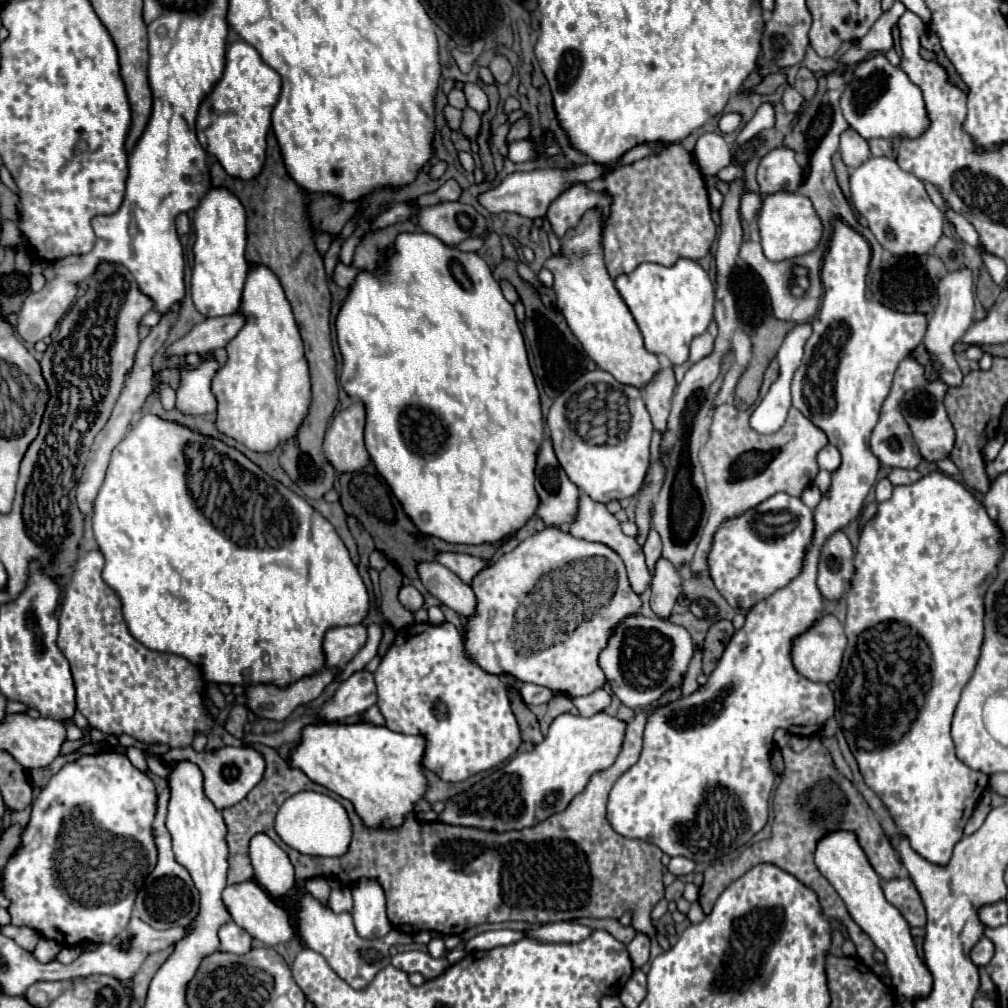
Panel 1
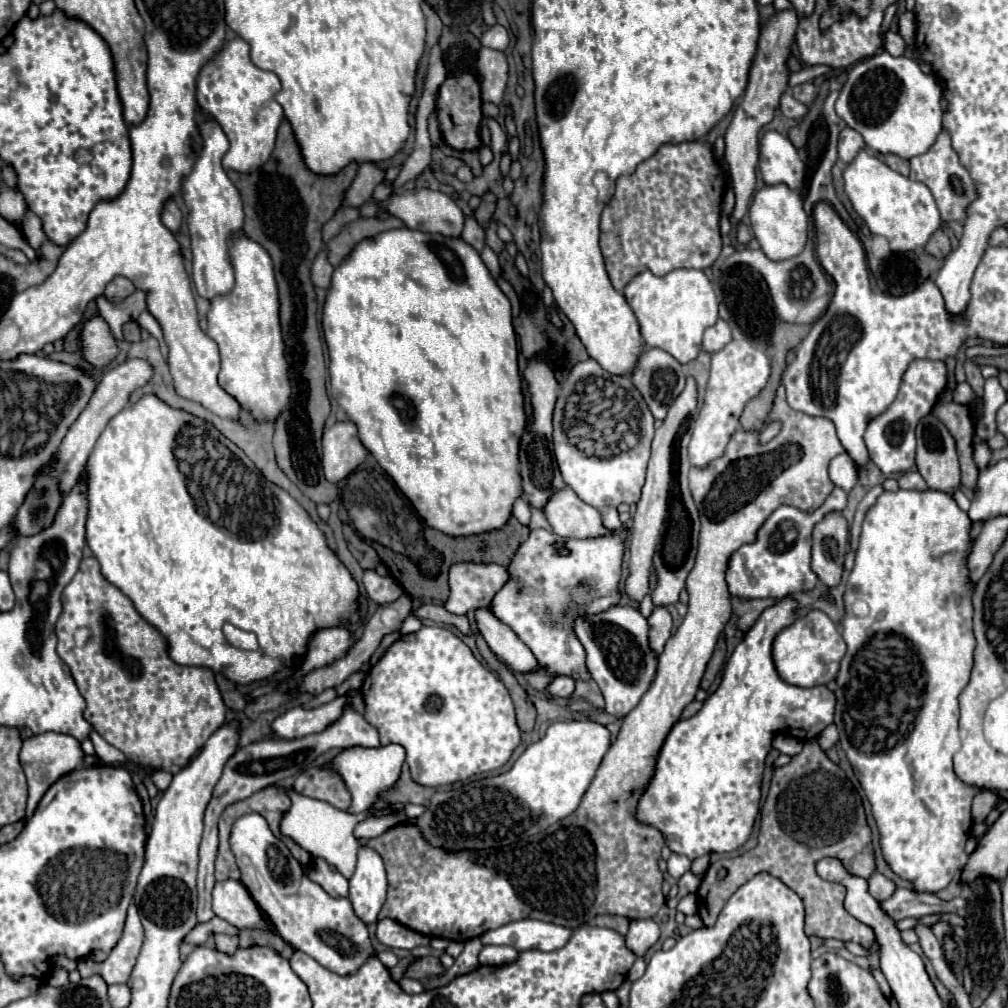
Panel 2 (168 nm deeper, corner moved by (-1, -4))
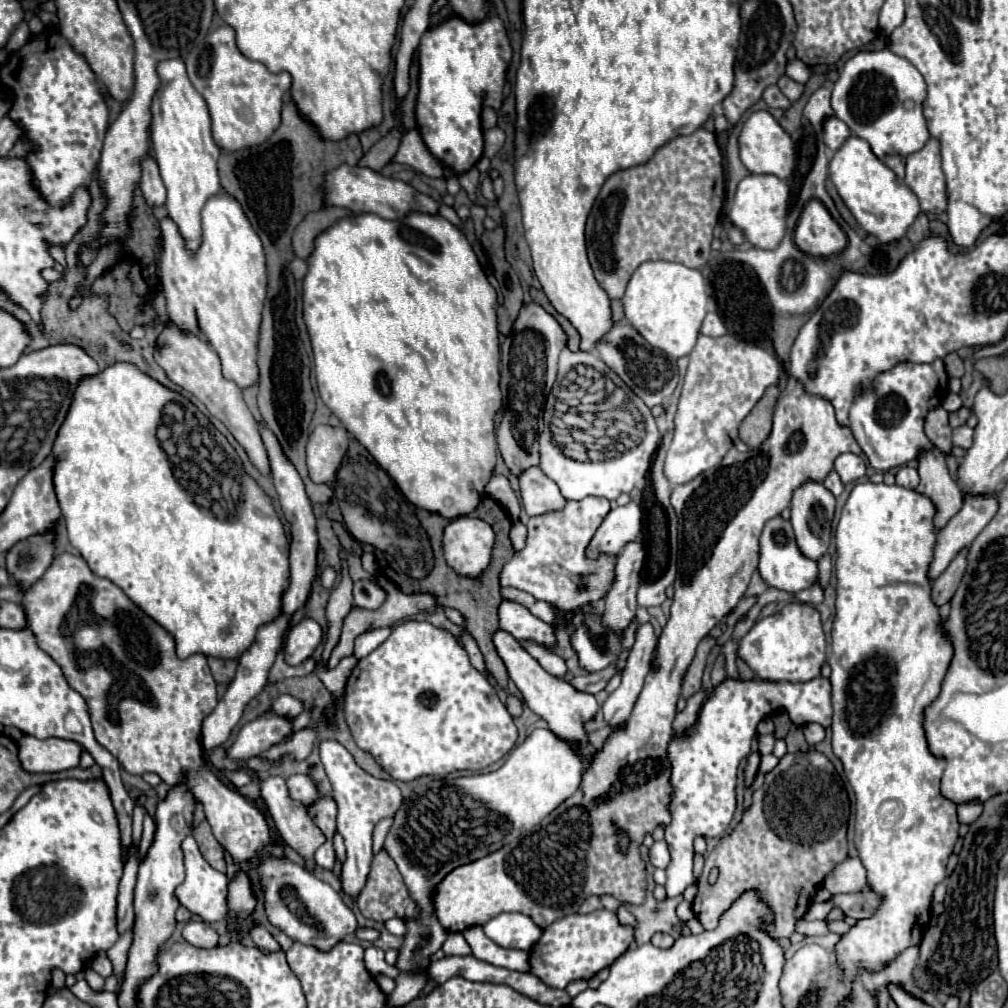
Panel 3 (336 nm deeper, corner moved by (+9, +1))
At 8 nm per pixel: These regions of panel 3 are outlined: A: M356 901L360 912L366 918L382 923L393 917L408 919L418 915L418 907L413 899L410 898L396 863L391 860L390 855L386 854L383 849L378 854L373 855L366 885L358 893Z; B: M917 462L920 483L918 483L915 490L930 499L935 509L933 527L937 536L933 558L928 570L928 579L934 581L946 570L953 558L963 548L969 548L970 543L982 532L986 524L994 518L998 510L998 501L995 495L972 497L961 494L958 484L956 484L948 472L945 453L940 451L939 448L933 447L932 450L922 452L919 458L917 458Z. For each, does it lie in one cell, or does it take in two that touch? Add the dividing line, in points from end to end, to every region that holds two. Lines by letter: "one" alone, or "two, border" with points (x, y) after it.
A: one
B: two, border (963, 495), (960, 509), (937, 533)

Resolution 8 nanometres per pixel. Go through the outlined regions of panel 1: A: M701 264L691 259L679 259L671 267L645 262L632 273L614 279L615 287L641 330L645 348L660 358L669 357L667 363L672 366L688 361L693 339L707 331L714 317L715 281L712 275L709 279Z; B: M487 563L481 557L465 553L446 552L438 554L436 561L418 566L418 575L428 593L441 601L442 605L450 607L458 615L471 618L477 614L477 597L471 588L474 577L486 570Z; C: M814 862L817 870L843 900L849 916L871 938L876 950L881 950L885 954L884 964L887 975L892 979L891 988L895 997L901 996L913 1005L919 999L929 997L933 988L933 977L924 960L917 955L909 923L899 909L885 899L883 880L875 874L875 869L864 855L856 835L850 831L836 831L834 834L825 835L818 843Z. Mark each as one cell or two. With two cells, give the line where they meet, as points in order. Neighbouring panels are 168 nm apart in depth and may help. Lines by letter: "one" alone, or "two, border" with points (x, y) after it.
A: one
B: two, border (436, 561), (452, 570), (470, 586)
C: one

